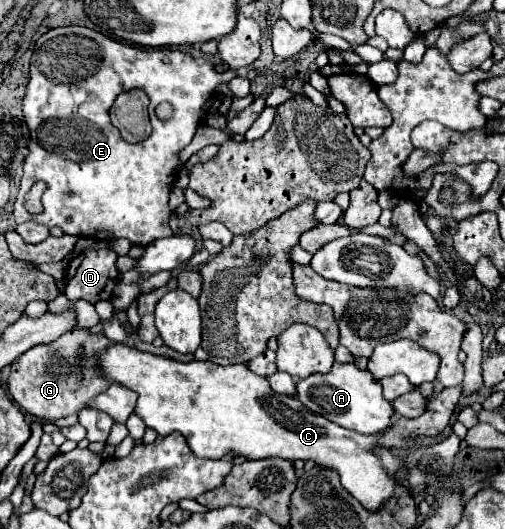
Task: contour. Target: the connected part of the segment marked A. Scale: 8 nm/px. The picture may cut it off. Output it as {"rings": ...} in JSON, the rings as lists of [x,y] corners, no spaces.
{"rings":[[[334,362],[332,370],[326,374],[310,374],[296,382],[296,396],[298,400],[310,408],[312,412],[340,424],[344,428],[352,428],[362,434],[376,434],[390,426],[392,406],[382,396],[382,388],[368,370],[360,370],[356,364],[342,364]]]}

